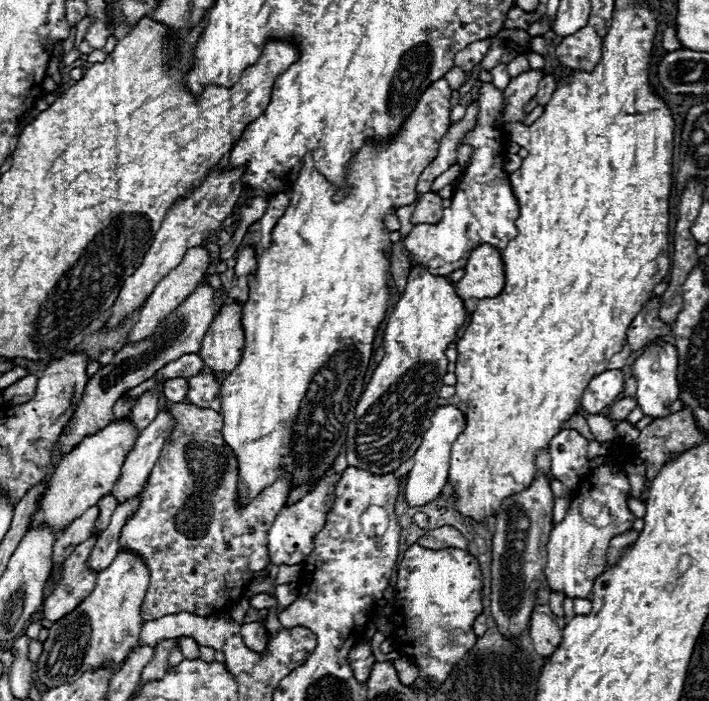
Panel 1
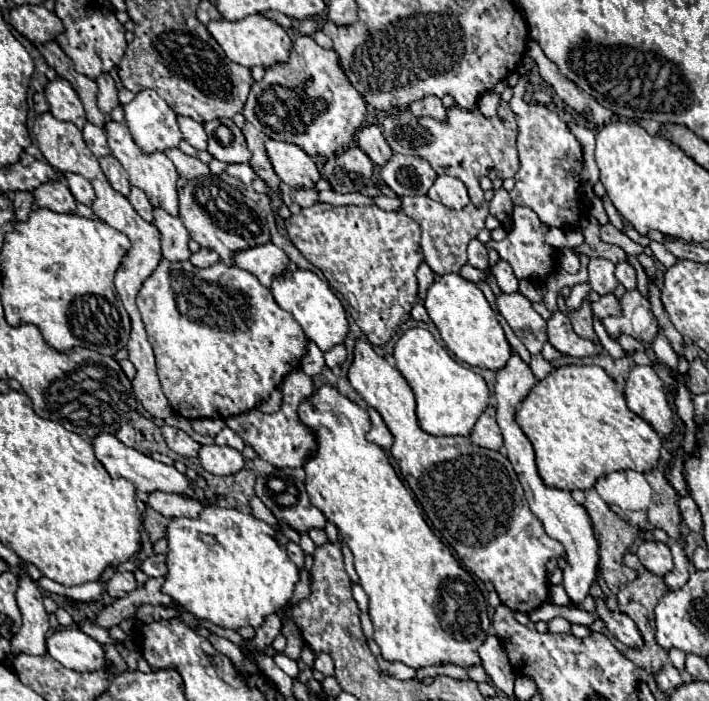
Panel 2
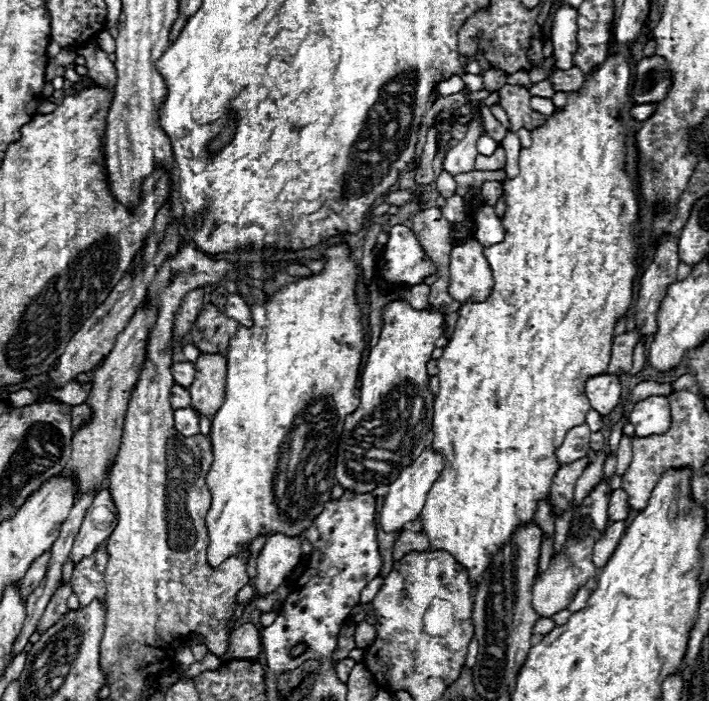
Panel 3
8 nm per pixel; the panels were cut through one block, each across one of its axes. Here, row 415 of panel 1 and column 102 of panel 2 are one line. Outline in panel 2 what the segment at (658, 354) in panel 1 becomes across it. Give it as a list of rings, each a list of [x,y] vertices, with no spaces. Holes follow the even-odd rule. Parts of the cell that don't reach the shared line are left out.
[[[78,628],[56,630],[48,638],[48,654],[76,672],[102,670],[108,666],[104,646]]]

